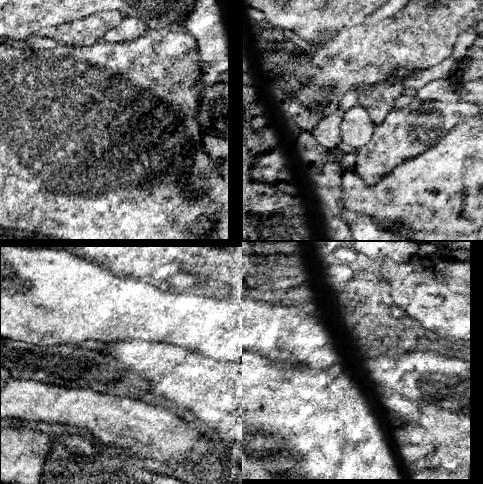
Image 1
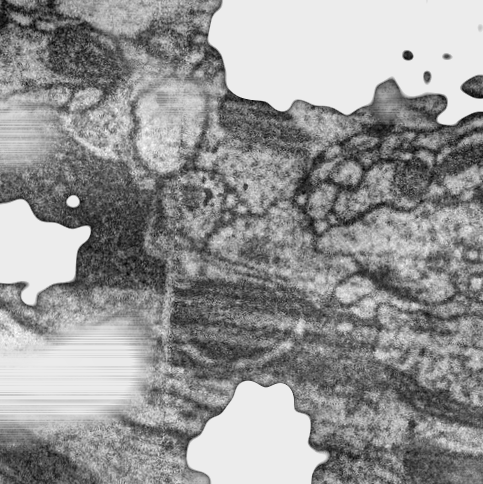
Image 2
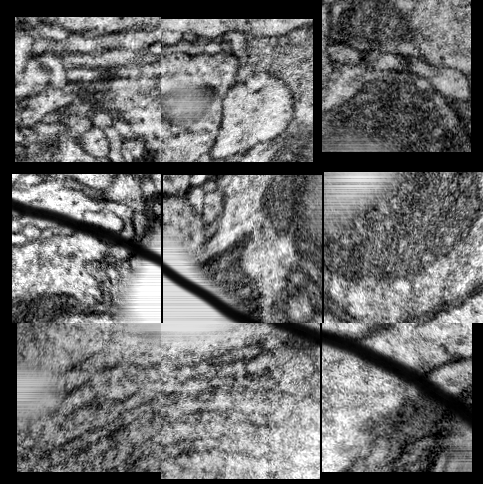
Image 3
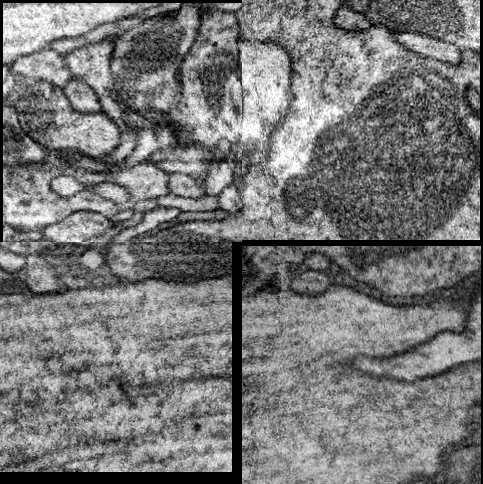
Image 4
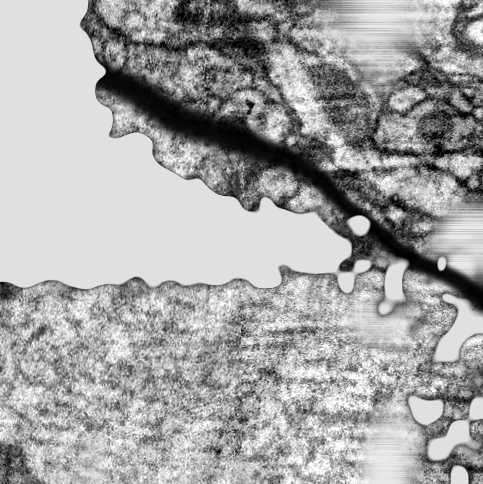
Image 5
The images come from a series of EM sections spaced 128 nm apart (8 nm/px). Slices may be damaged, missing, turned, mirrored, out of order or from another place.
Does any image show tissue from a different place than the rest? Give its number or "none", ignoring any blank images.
none

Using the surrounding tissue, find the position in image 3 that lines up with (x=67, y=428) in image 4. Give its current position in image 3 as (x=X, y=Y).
(x=105, y=417)

